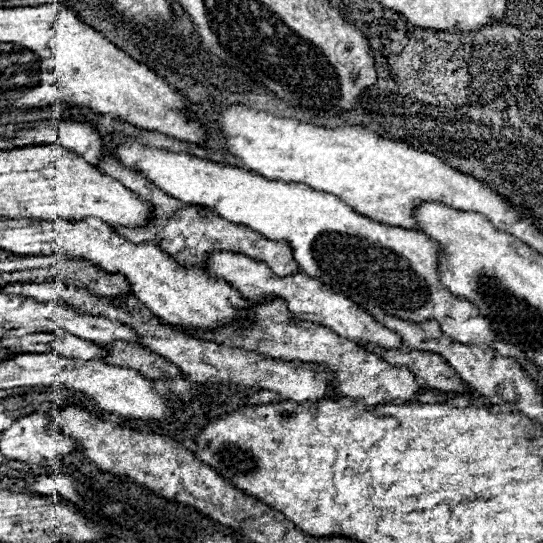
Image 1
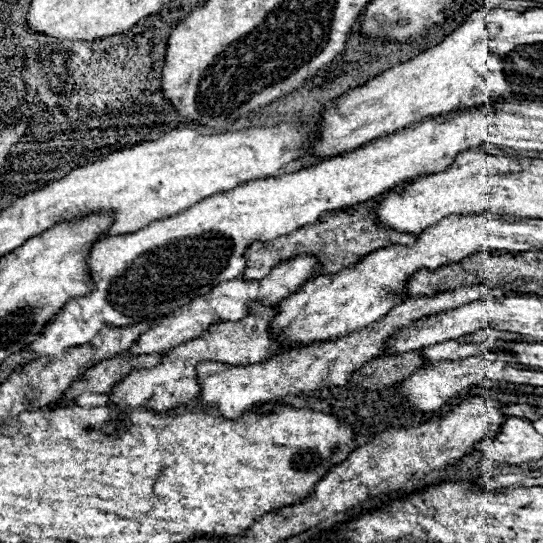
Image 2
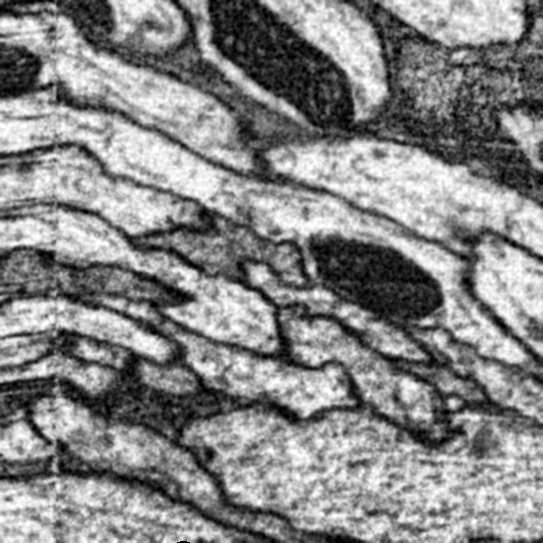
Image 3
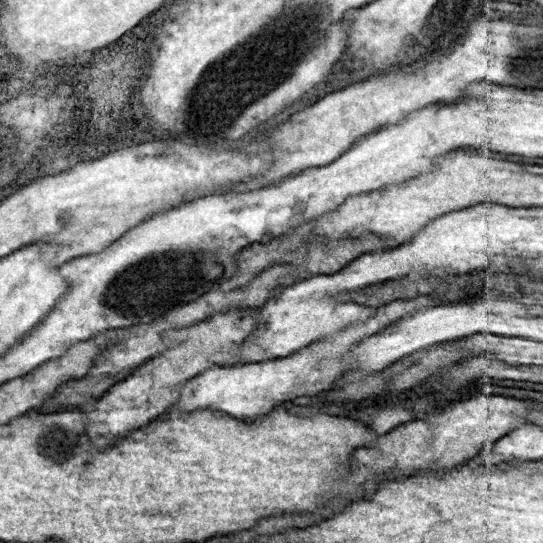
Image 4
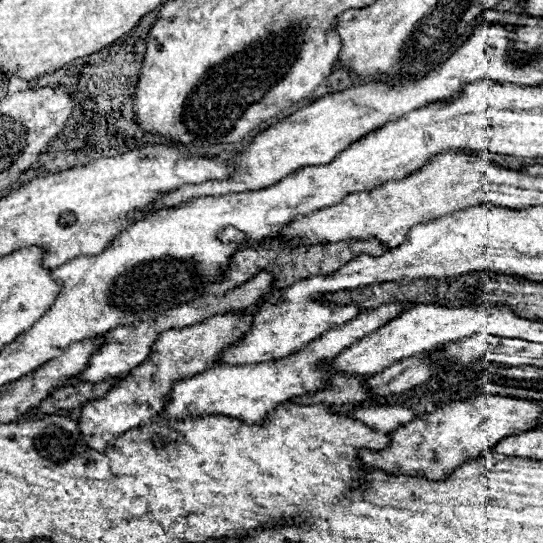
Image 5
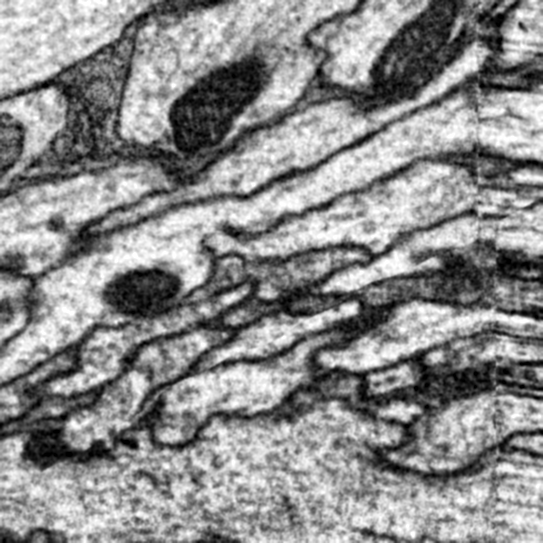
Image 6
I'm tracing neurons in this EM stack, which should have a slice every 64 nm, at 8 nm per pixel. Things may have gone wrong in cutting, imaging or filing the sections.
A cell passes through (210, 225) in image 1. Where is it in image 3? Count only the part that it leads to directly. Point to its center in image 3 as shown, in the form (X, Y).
(220, 251)

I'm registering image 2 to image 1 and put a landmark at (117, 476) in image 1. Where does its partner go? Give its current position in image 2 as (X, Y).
(425, 476)

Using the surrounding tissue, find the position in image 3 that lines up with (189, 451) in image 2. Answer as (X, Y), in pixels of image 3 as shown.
(353, 451)

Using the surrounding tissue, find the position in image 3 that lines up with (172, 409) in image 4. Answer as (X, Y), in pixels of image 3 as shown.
(370, 409)

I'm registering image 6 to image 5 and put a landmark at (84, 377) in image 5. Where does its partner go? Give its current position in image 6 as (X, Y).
(75, 382)

